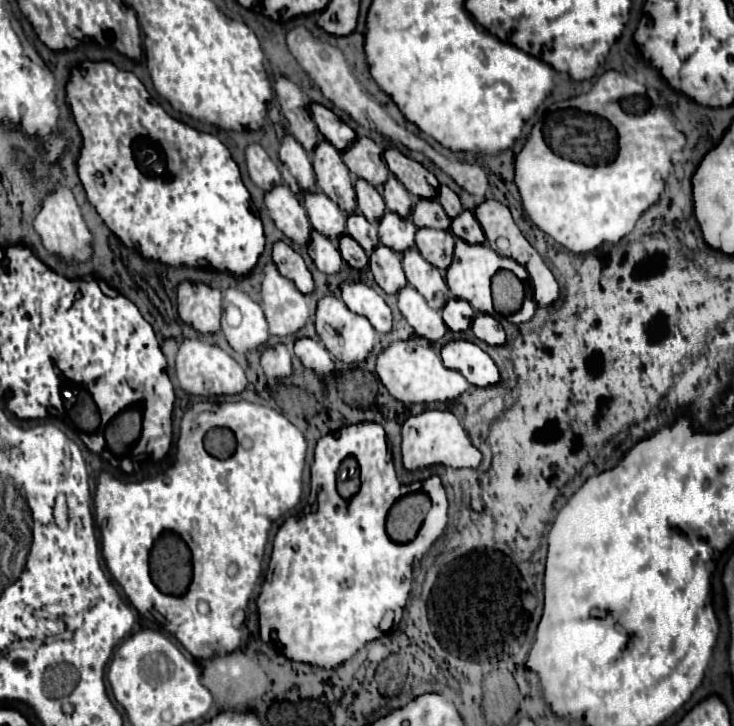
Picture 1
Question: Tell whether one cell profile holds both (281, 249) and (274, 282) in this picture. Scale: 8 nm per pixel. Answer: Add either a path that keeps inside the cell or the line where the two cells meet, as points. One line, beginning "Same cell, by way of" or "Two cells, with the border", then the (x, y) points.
Two cells, with the border (272, 263), (276, 264), (278, 271), (284, 277), (290, 278), (290, 281), (294, 282), (296, 289), (298, 289), (300, 293), (303, 293), (307, 298)

